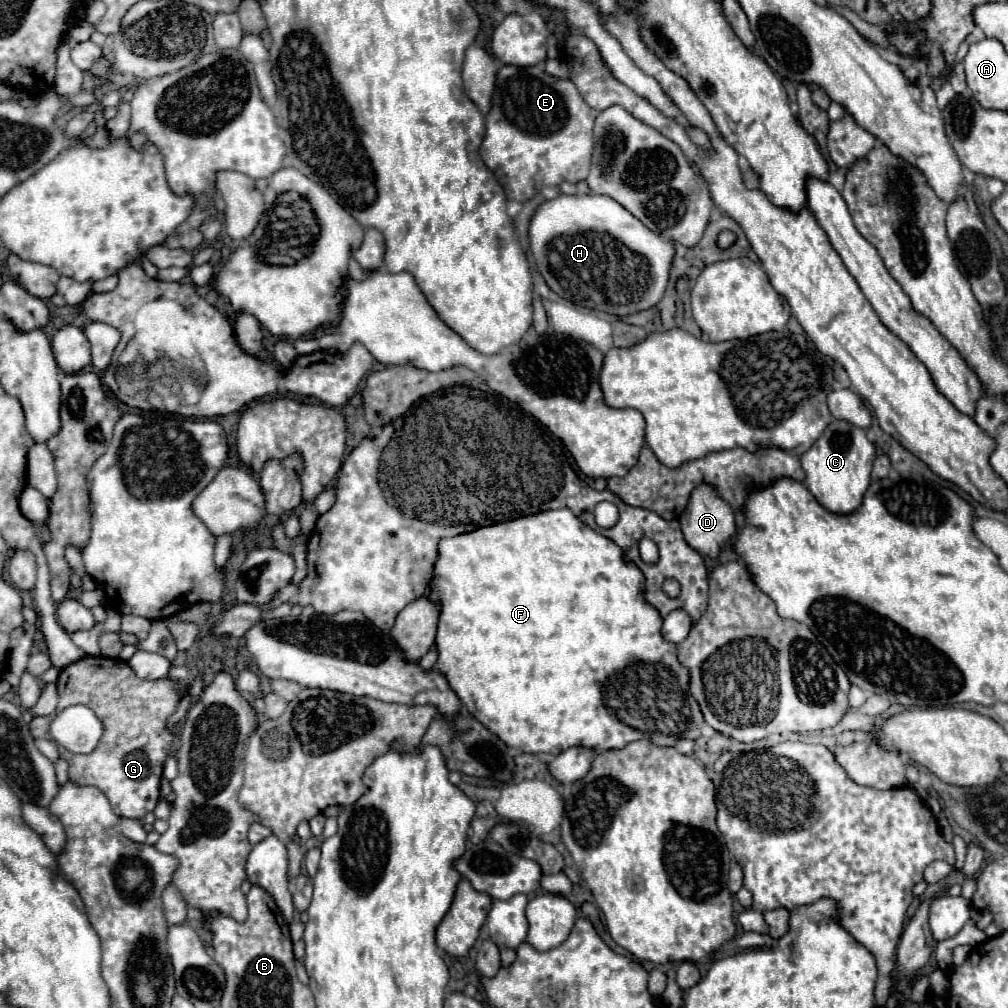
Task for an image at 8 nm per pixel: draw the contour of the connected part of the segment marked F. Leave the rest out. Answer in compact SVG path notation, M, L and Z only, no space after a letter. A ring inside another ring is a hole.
M554 509L536 513L532 517L518 517L512 521L500 521L496 525L486 525L474 529L472 533L460 533L460 537L440 539L438 559L432 569L432 579L428 581L426 597L440 605L436 649L438 661L436 669L442 673L450 687L460 697L462 705L492 733L496 733L508 747L522 749L524 753L550 753L558 755L570 747L582 745L592 749L622 749L632 741L648 739L662 747L672 747L680 737L696 739L704 725L704 717L698 703L688 693L688 669L684 669L676 659L676 645L662 639L662 617L660 613L644 601L644 581L642 571L626 561L624 551L596 533L570 509Z

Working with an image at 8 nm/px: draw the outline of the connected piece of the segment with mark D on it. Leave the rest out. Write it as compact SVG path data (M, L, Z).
M708 483L696 485L696 489L690 493L690 501L688 501L684 513L680 515L680 525L682 525L682 533L684 533L684 539L688 541L688 545L694 547L698 553L710 555L710 557L716 557L720 547L724 543L728 543L736 531L734 509L724 499L720 499L716 489Z

